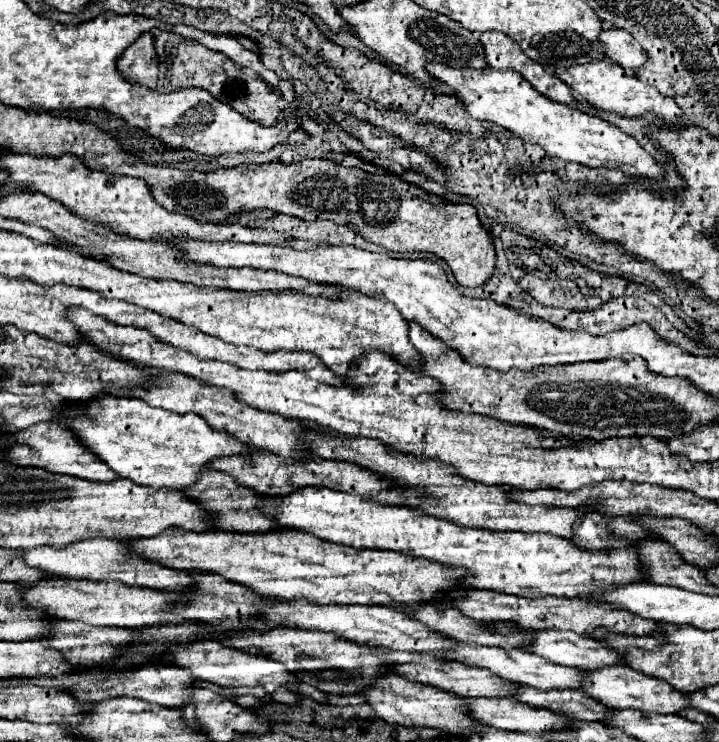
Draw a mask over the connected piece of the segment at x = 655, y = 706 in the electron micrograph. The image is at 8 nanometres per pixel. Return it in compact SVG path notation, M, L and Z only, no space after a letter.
M612 666L612 668L600 668L600 670L586 672L586 680L584 680L582 690L612 710L632 708L632 710L656 712L656 714L678 714L678 712L690 708L690 700L686 698L686 694L678 692L676 688L672 688L664 680L646 676L646 674L632 670L628 666Z

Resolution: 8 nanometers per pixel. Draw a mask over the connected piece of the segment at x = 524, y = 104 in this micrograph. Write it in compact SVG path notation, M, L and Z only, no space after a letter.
M426 64L426 70L438 82L450 86L452 94L464 104L466 112L476 120L494 122L514 136L542 146L548 154L568 162L578 162L590 168L618 168L634 178L656 178L662 180L664 168L628 134L610 126L608 122L588 116L574 106L552 102L536 92L516 70L472 70L472 68L450 68L446 64Z

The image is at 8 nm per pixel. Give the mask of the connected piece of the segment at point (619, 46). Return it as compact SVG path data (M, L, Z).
M602 30L600 42L604 44L606 58L620 64L628 72L636 72L646 62L646 54L640 44L624 30Z

